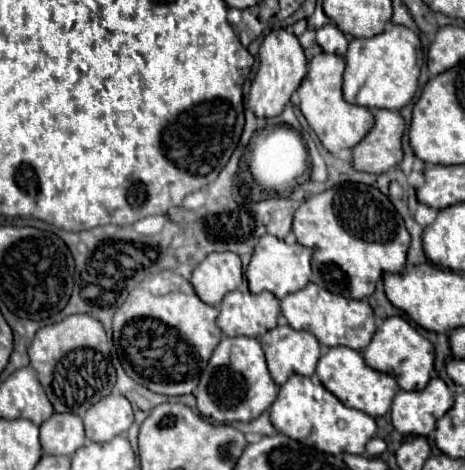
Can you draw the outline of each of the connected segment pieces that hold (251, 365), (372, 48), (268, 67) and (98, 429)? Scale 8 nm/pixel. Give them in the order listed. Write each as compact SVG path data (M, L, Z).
M224 336L216 346L204 374L198 384L198 410L202 416L212 418L216 422L236 422L236 420L254 420L258 418L276 398L278 384L272 380L266 358L258 338L230 338Z
M388 22L384 32L372 38L354 38L346 52L344 70L344 100L364 108L400 110L406 106L418 88L418 52L420 40L410 28Z
M284 28L272 30L260 46L260 68L258 68L256 78L252 80L250 94L248 94L248 102L250 102L252 112L258 118L274 118L274 116L282 114L284 106L290 102L292 92L304 80L306 66L308 66L308 60L304 56L304 50L302 50L298 38Z
M112 392L82 416L82 422L86 426L86 436L92 442L108 442L110 438L126 432L134 422L134 412L130 402L118 394Z

